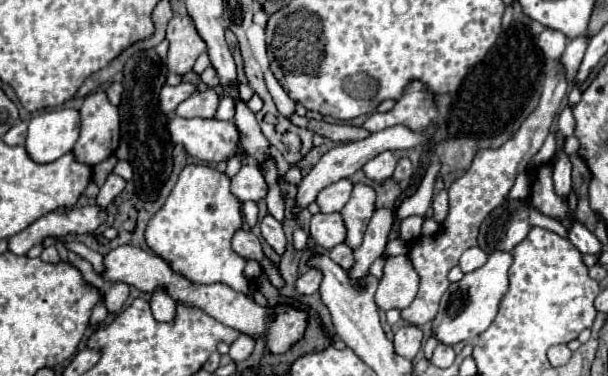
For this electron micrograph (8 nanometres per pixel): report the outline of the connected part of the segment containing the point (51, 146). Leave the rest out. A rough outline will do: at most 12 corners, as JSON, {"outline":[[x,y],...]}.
{"outline":[[46,110],[28,122],[26,150],[46,164],[70,152],[80,112]]}

